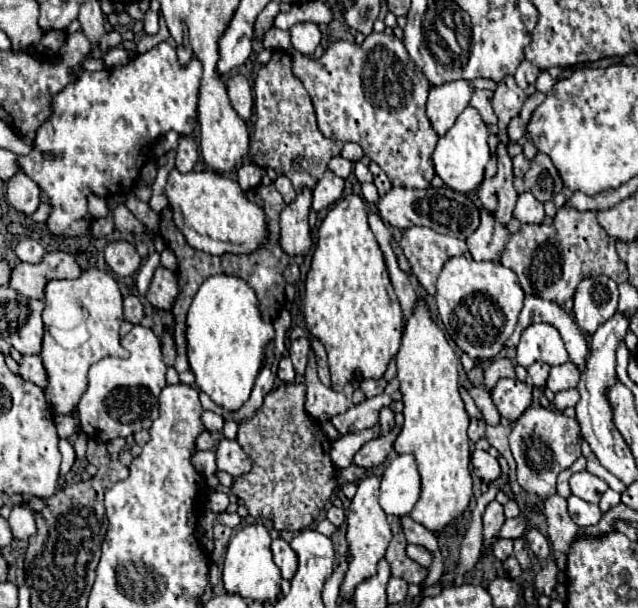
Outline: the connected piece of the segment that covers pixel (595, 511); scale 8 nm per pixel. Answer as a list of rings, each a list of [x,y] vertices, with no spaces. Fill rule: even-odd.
[[[568,496],[566,502],[568,502],[570,518],[572,518],[574,524],[580,526],[580,528],[590,526],[590,524],[598,524],[598,520],[602,518],[602,512],[600,512],[600,508],[598,508],[596,504],[582,502],[582,500],[576,498],[576,496]]]

